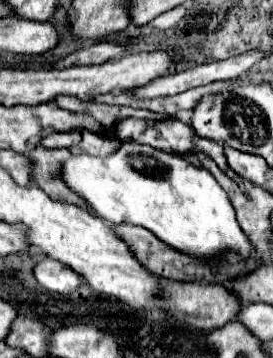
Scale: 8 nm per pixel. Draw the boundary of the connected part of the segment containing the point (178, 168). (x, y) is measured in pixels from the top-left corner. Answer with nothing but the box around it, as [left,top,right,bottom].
[61,143,251,257]

